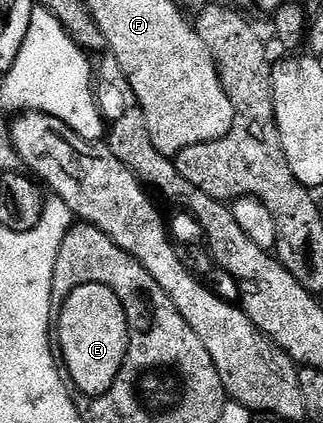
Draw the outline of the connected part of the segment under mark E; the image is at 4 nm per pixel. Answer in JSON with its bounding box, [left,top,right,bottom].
[55,285,125,398]

